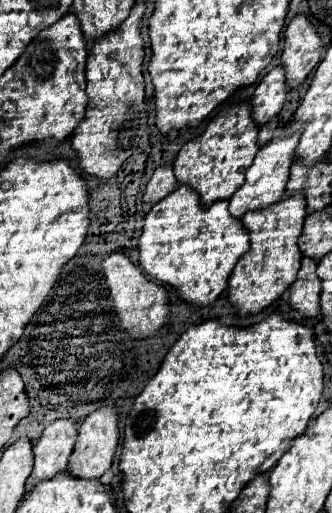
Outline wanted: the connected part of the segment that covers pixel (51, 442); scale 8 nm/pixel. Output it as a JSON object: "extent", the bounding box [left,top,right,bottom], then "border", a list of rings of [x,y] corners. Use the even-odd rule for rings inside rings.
{"extent":[27,419,77,493],"border":[[[59,419],[45,427],[41,439],[33,445],[35,465],[27,479],[27,493],[35,489],[37,483],[53,479],[67,469],[69,455],[77,439],[77,425],[71,419]]]}

